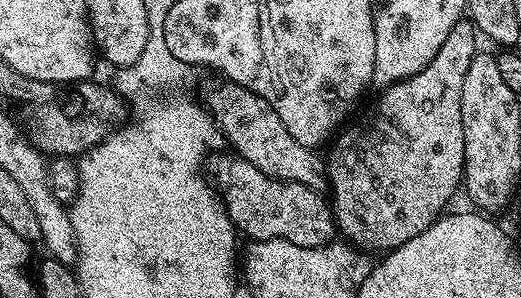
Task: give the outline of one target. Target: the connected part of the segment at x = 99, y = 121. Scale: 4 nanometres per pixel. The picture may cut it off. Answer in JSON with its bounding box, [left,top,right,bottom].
[25,81,129,157]

